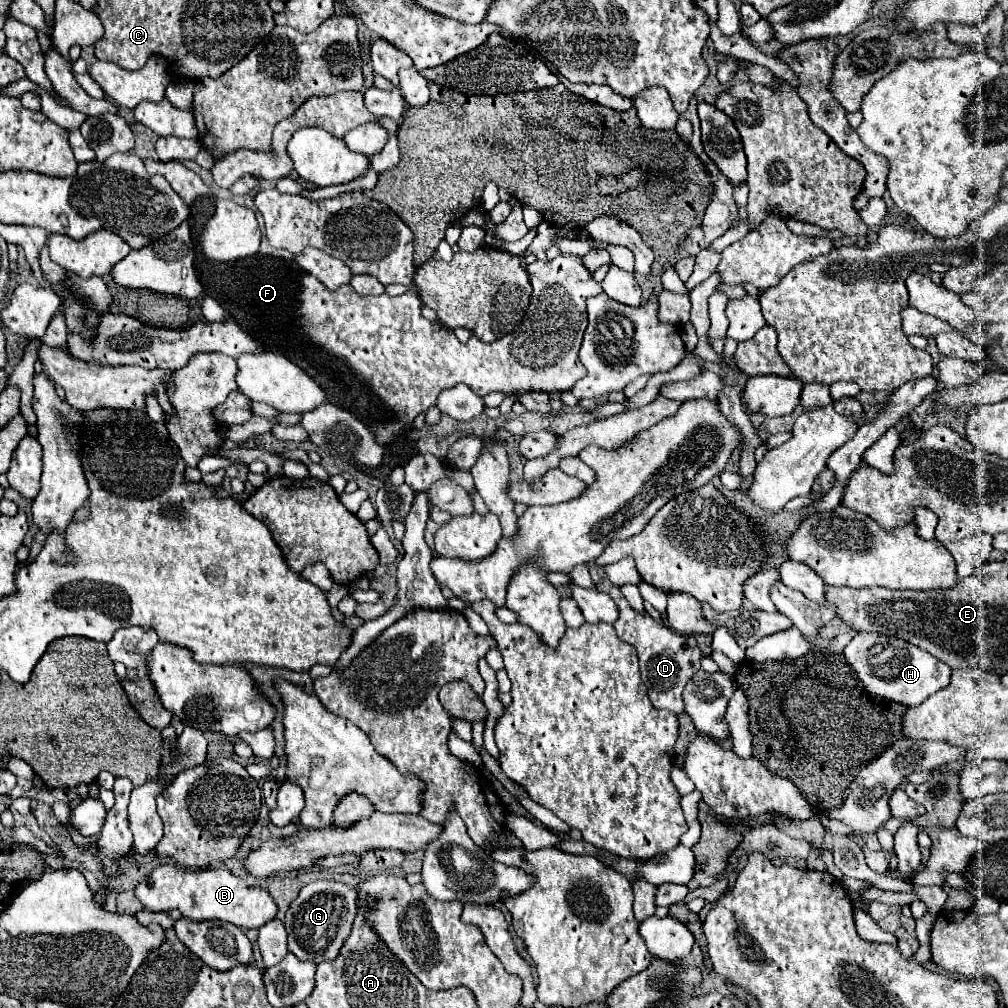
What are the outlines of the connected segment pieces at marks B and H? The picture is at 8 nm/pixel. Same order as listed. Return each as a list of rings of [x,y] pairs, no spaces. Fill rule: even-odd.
[[[166,862],[160,864],[146,880],[136,886],[136,896],[140,898],[144,908],[152,912],[178,908],[184,918],[190,918],[194,922],[218,918],[224,922],[232,922],[242,930],[260,928],[266,924],[266,920],[274,920],[278,914],[278,904],[268,890],[260,886],[250,886],[226,868],[194,872]]]
[[[856,634],[852,642],[844,648],[844,656],[850,666],[860,670],[858,678],[864,682],[864,686],[886,700],[902,702],[912,706],[922,704],[930,694],[938,692],[940,688],[946,688],[952,676],[952,668],[944,662],[936,660],[932,654],[904,642],[898,638],[888,638],[880,634]],[[874,638],[884,638],[884,648],[874,642]]]

